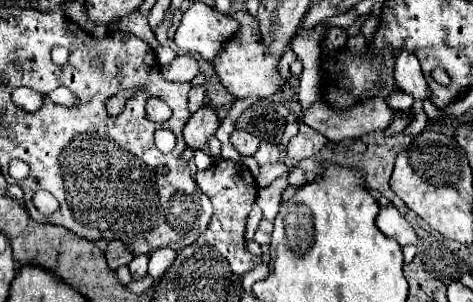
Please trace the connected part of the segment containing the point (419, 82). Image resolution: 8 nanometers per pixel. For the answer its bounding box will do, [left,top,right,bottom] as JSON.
[394,51,430,99]

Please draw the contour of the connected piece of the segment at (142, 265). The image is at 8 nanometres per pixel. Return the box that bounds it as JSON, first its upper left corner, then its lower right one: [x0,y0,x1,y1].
[130,255,148,279]

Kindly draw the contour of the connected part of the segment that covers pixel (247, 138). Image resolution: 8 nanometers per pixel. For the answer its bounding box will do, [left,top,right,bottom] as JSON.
[230,129,260,155]

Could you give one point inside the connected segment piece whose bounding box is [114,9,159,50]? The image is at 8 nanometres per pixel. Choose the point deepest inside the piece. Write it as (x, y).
(137, 23)

